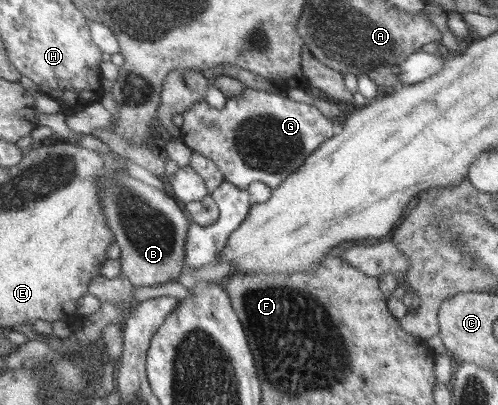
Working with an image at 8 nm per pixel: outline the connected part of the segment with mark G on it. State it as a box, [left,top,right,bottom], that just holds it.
[176,88,335,190]

